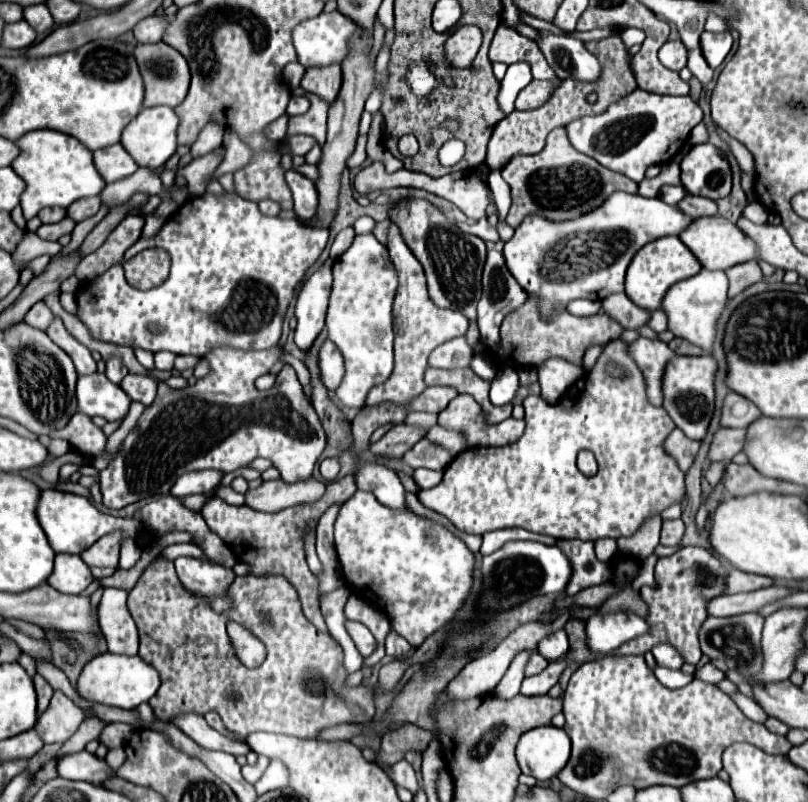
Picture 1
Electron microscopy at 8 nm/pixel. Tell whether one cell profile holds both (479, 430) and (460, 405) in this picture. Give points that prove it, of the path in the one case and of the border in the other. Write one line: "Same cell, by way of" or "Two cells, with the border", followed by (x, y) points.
Same cell, by way of (466, 419)

